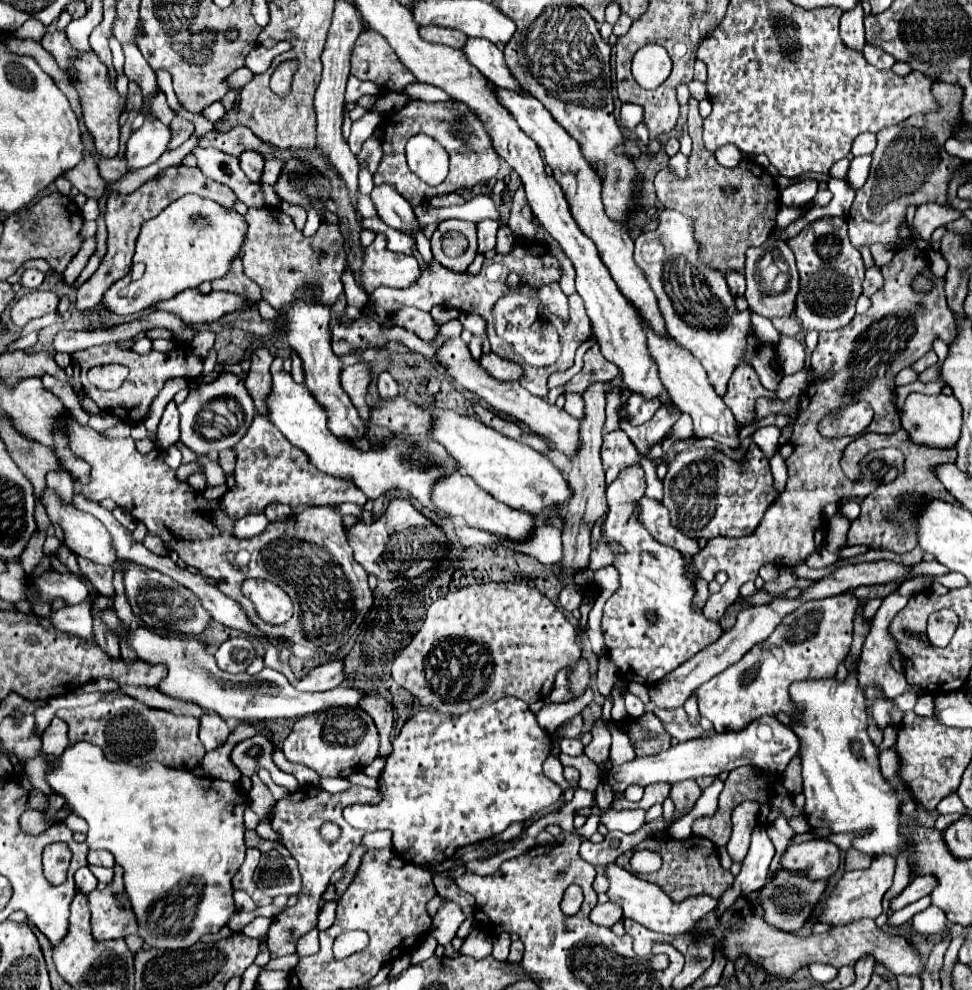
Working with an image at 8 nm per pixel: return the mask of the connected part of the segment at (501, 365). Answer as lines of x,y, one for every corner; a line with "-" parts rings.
489,353
489,355
481,355
479,359
481,367
495,379
501,379
501,381
517,381
523,371
519,365
511,363
511,361
505,361
501,357
497,357
495,353

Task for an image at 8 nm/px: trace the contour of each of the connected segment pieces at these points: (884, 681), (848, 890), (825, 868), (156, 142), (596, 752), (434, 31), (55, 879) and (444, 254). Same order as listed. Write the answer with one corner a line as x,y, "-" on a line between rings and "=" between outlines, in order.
891,593
891,595
887,595
887,597
883,599
879,611
875,613
873,625
871,625
873,631
869,631
869,635
867,635
867,639
865,639
863,653
861,653
861,663
859,663
859,675
857,675
859,687
861,687
861,689
867,689
867,687
881,687
889,699
893,699
893,697
901,695
903,691
907,691
905,675
903,675
903,673
897,673
897,671
891,667
891,657
893,657
893,653
897,653
897,643
895,643
893,635
887,631
889,623
891,623
893,617
907,605
907,601
909,601
909,597
901,597
901,595
897,595
897,593
=
887,855
875,857
873,865
865,871
847,871
827,897
827,907
819,919
831,925
847,925
865,917
877,919
881,915
881,899
891,887
891,883
893,883
893,859
=
809,839
801,845
789,845
781,867
789,871
805,871
811,879
827,879
839,867
841,849
827,839
=
147,121
141,129
133,131
125,145
127,173
139,171
151,163
155,163
163,153
171,139
171,129
161,121
=
591,729
591,735
593,735
593,741
585,747
585,755
595,761
597,765
607,761
609,759
609,747
611,747
611,733
607,729
=
435,25
419,27
419,35
421,35
421,39
427,39
429,43
441,43
441,45
449,45
455,49
461,49
463,43
467,41
467,35
463,35
461,31
435,27
=
51,843
43,849
43,875
51,885
63,883
67,877
71,851
67,843
=
447,219
431,237
431,251
437,263
451,271
467,271
477,255
475,223

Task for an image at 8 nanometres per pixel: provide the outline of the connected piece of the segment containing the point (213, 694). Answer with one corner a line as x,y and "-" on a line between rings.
113,607
99,609
97,615
101,623
107,627
107,631
111,631
119,641
125,641
137,653
139,661
167,667
167,675
157,687
163,695
197,703
203,709
217,713
225,721
237,719
237,721
261,723
261,721
271,721
279,717
285,717
285,719
303,717
315,711
323,711
327,707
359,707
359,699
363,699
365,695
363,691
353,687
335,687
323,693
301,693
287,681
283,673
273,671
269,667
263,667
257,675
251,675
251,677
231,675
217,667
211,645
199,641
197,637
179,637
179,635
165,637
147,627
133,627
133,629
125,627

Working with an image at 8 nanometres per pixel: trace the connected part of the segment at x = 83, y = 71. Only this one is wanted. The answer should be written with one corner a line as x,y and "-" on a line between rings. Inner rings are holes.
95,53
79,55
79,61
75,61
75,69
79,71
79,79
73,85
77,87
81,97
85,125
95,137
95,149
105,157
115,157
119,149
119,115
125,107
125,101
121,101
119,93
111,89
107,79
107,67
95,57

